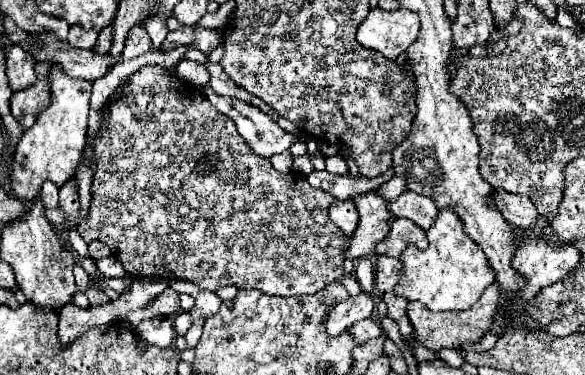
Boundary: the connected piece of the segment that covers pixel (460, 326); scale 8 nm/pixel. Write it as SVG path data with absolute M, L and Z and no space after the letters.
M494 282L492 286L488 286L488 290L484 290L480 300L472 308L462 310L462 312L430 312L426 306L420 306L420 302L410 302L408 318L414 328L414 342L430 348L432 352L438 352L442 348L456 348L466 342L480 340L486 332L490 332L498 298L500 298L500 286Z

